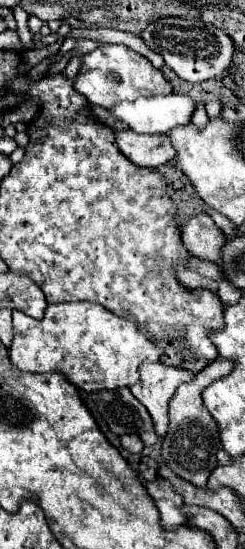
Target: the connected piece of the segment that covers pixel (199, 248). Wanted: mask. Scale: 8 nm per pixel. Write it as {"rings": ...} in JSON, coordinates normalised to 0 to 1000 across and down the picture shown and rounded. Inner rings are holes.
{"rings":[[[808,390],[751,404],[743,441],[784,466],[898,481],[898,455],[922,441],[922,430],[849,390]]]}

